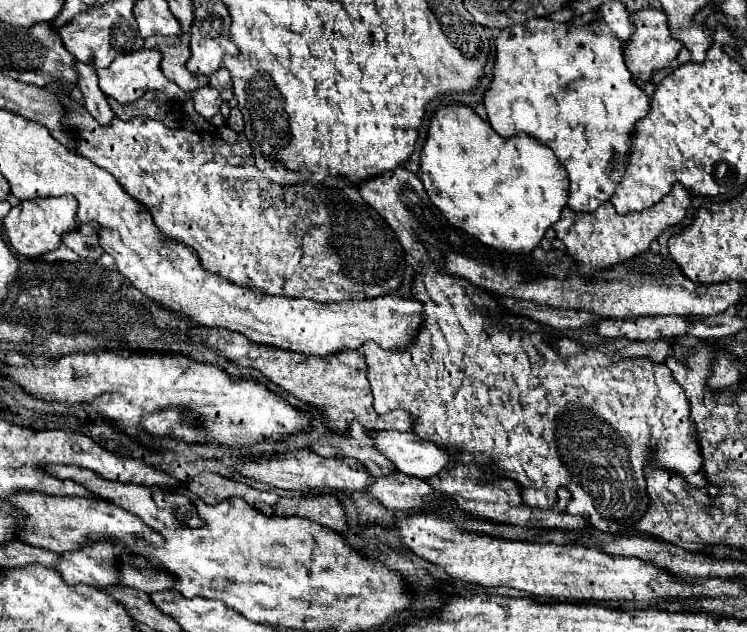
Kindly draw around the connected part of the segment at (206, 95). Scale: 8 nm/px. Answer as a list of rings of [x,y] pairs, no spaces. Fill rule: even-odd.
[[[202,87],[198,91],[190,93],[192,101],[194,101],[194,109],[204,117],[204,119],[212,119],[222,105],[222,97],[214,87]]]

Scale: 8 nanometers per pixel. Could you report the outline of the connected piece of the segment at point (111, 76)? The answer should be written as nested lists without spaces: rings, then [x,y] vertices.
[[[140,49],[136,53],[128,53],[128,55],[116,57],[110,67],[96,69],[98,85],[100,85],[100,89],[106,95],[110,95],[110,97],[114,97],[116,101],[122,101],[122,103],[132,103],[132,101],[136,101],[138,97],[142,97],[150,89],[160,89],[160,91],[168,93],[170,97],[174,97],[178,101],[186,101],[186,93],[182,89],[178,89],[178,85],[168,81],[164,77],[164,73],[160,71],[160,61],[162,61],[162,55],[152,51],[152,49]]]

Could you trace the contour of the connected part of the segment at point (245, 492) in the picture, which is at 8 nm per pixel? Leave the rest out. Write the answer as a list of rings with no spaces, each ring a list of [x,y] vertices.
[[[200,473],[196,475],[192,481],[186,483],[186,487],[196,493],[202,501],[214,505],[218,501],[224,501],[232,495],[240,495],[244,497],[248,503],[254,503],[254,501],[262,501],[266,499],[264,493],[258,493],[256,489],[244,485],[244,483],[238,483],[238,481],[232,481],[232,479],[226,479],[226,477],[220,477],[216,473]]]

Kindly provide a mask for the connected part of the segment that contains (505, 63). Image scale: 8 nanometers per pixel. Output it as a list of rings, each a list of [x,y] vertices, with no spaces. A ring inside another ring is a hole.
[[[538,17],[528,19],[524,25],[514,25],[512,31],[504,29],[496,39],[494,79],[484,97],[484,107],[492,129],[504,139],[524,133],[550,147],[568,173],[568,207],[572,211],[594,213],[602,203],[610,201],[618,181],[622,181],[632,149],[634,125],[650,111],[650,99],[634,83],[624,65],[622,43],[606,25],[596,25],[590,29],[590,25],[574,27]]]

